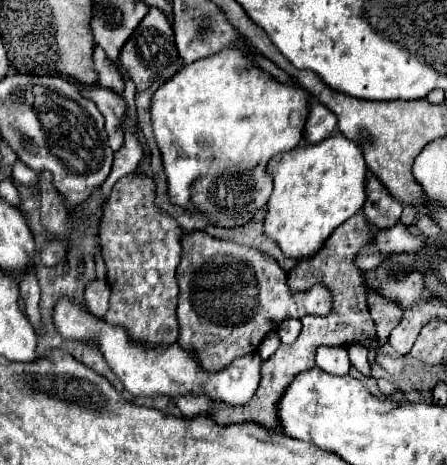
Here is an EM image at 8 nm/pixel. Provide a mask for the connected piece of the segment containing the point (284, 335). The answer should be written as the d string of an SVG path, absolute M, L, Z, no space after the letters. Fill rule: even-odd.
M288 319L280 324L277 333L284 344L292 344L300 334L302 328L299 319Z

